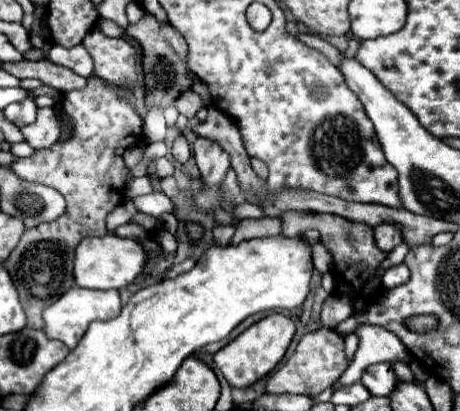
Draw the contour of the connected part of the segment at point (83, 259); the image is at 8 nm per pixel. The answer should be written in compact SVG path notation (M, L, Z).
M112 233L104 237L86 237L76 247L74 283L84 289L122 289L130 285L146 265L146 253L134 239L122 239Z

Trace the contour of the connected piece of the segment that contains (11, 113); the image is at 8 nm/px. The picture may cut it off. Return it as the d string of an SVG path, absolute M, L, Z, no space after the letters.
M30 97L30 99L24 99L24 103L12 103L12 105L8 105L8 107L4 109L4 115L6 115L6 119L12 121L14 125L24 127L24 125L34 123L34 119L36 119L36 109L38 109L38 107L36 107L34 99Z

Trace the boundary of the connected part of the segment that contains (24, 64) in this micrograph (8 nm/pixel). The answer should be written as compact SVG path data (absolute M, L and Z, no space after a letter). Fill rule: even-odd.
M22 59L18 63L4 63L2 69L12 73L18 79L26 79L26 77L38 79L44 85L54 87L60 93L66 93L70 89L72 91L82 89L84 83L86 83L84 77L78 77L74 71L70 71L66 67L60 67L60 65L52 63L52 61L28 61L28 59Z

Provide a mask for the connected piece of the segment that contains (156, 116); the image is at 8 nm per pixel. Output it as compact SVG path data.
M152 107L144 119L144 135L148 139L148 143L154 141L164 141L166 135L166 121L164 121L164 113L160 107Z

